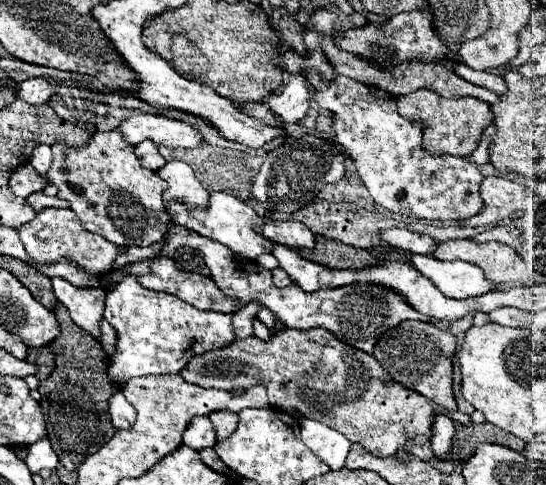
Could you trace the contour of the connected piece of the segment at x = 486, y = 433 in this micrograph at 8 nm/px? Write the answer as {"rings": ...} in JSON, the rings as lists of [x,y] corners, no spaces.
{"rings":[[[455,422],[455,438],[453,438],[453,446],[451,446],[451,452],[445,456],[445,460],[467,460],[481,442],[493,442],[493,444],[503,444],[503,446],[511,446],[519,452],[525,450],[525,442],[515,438],[511,432],[505,432],[489,422],[485,424],[469,424],[469,426],[463,426],[459,422]]]}

